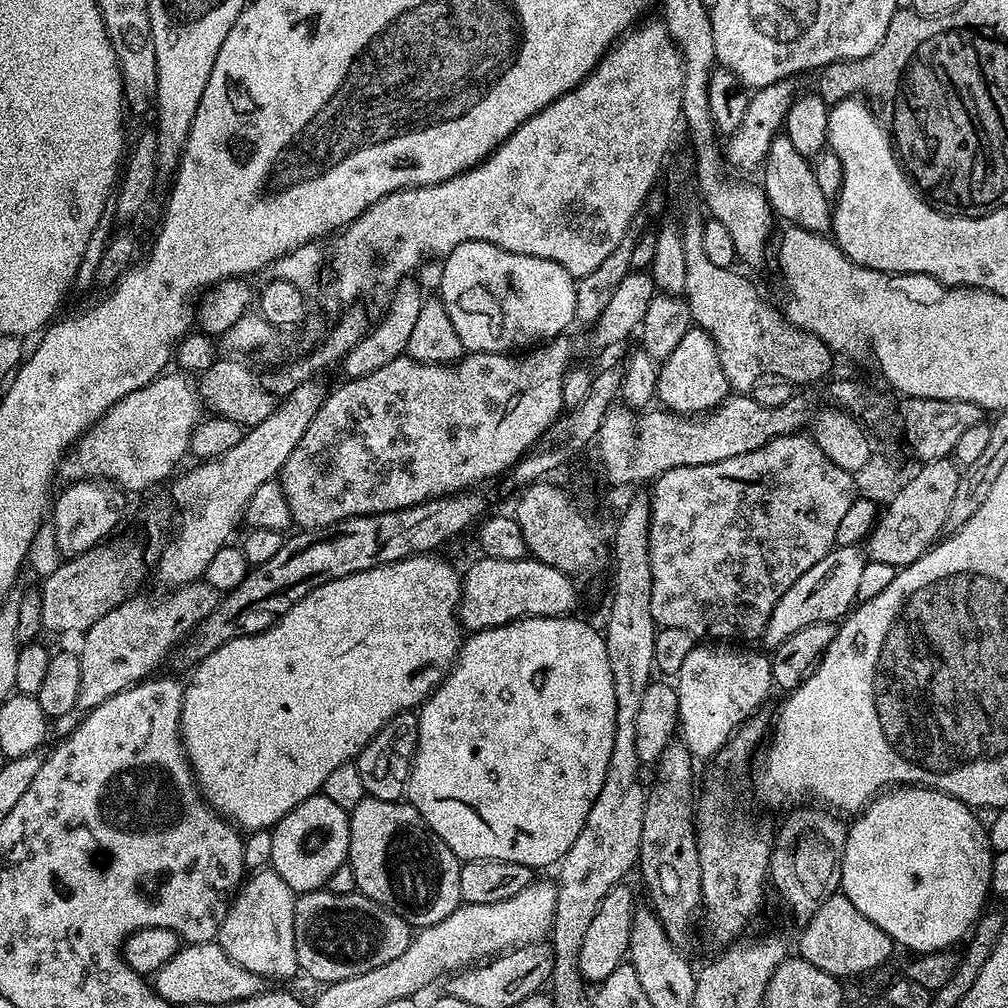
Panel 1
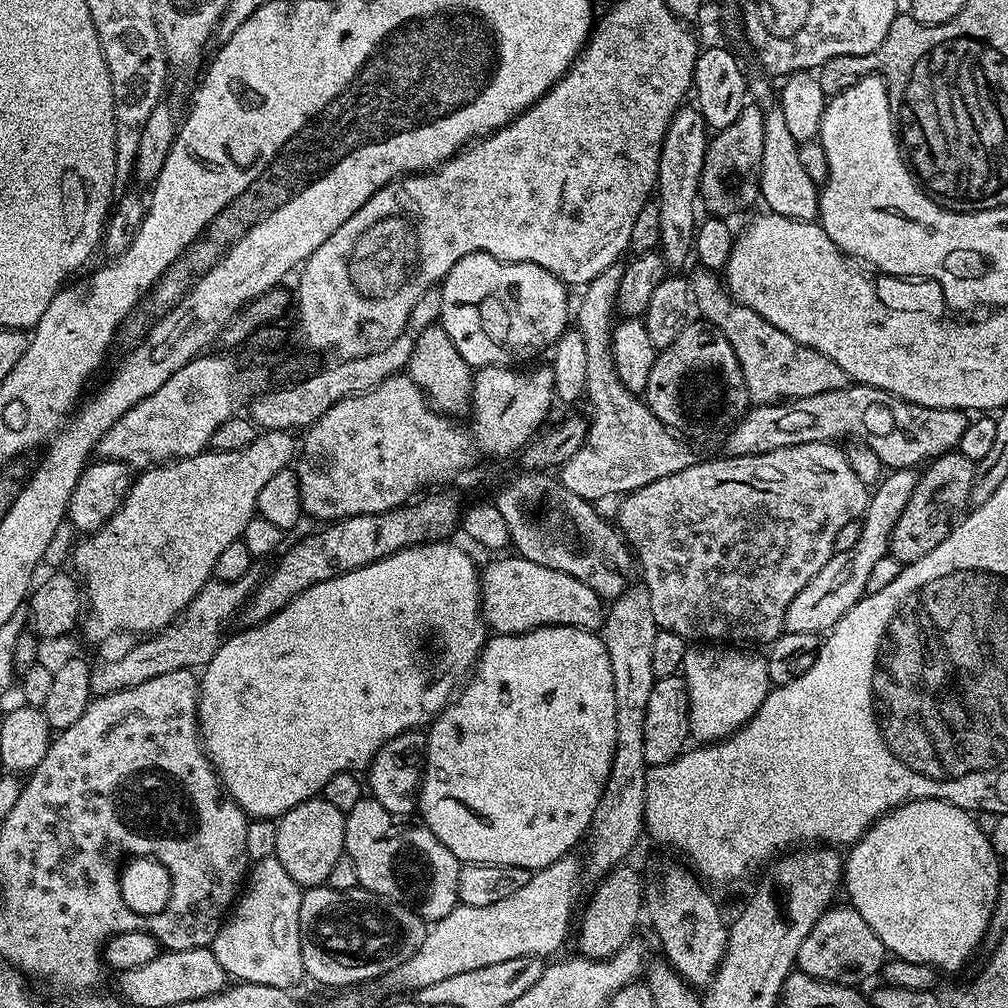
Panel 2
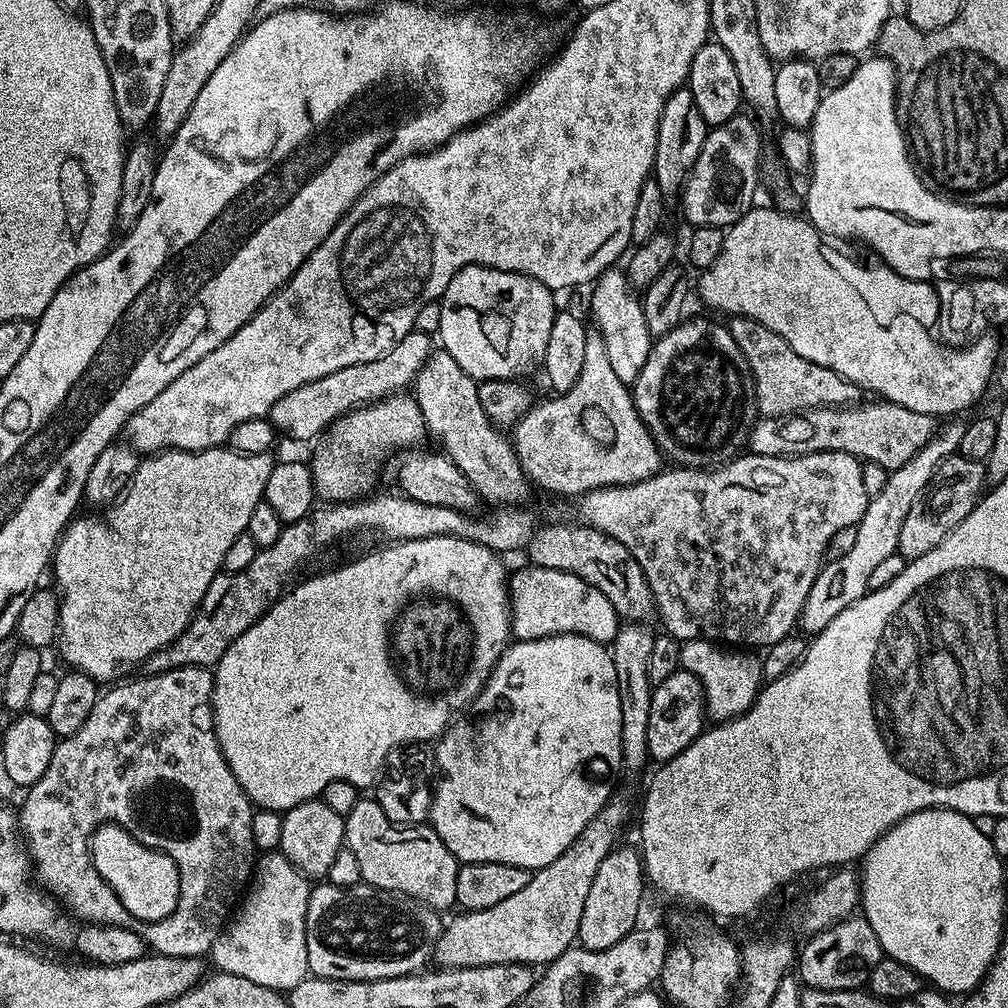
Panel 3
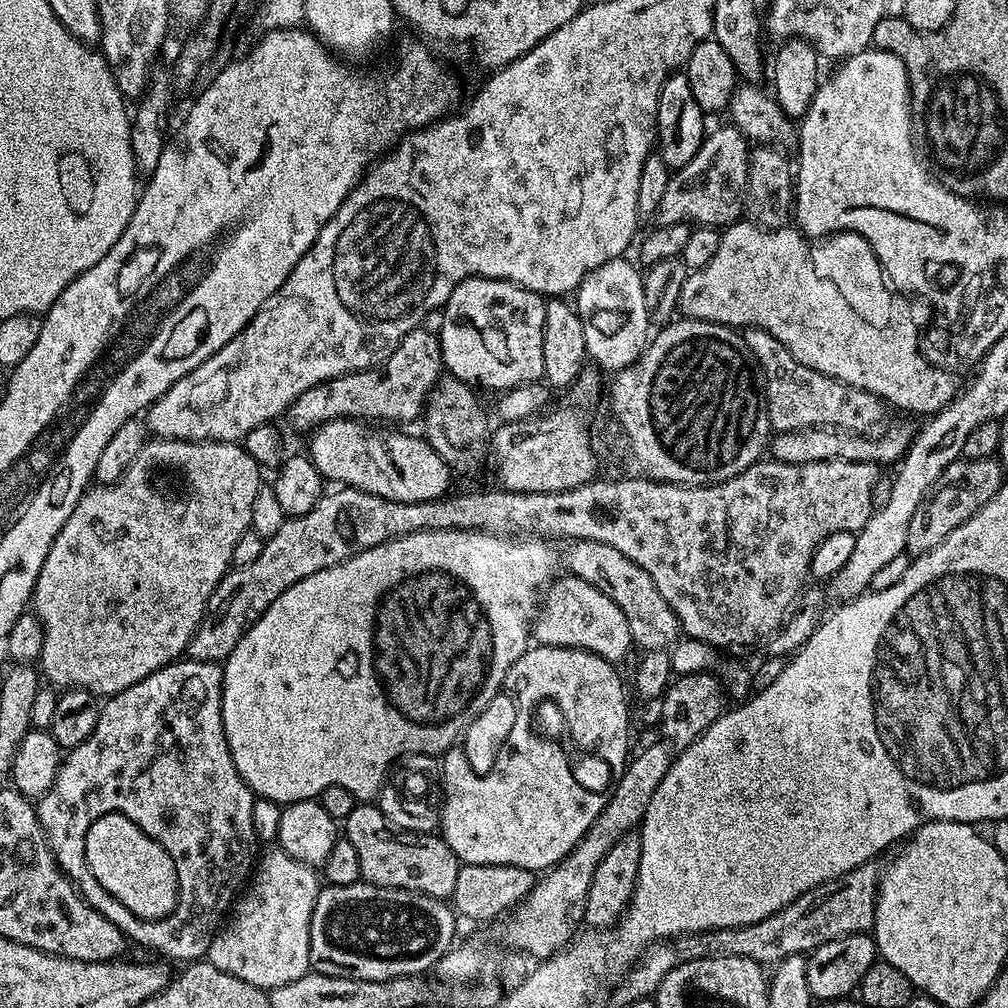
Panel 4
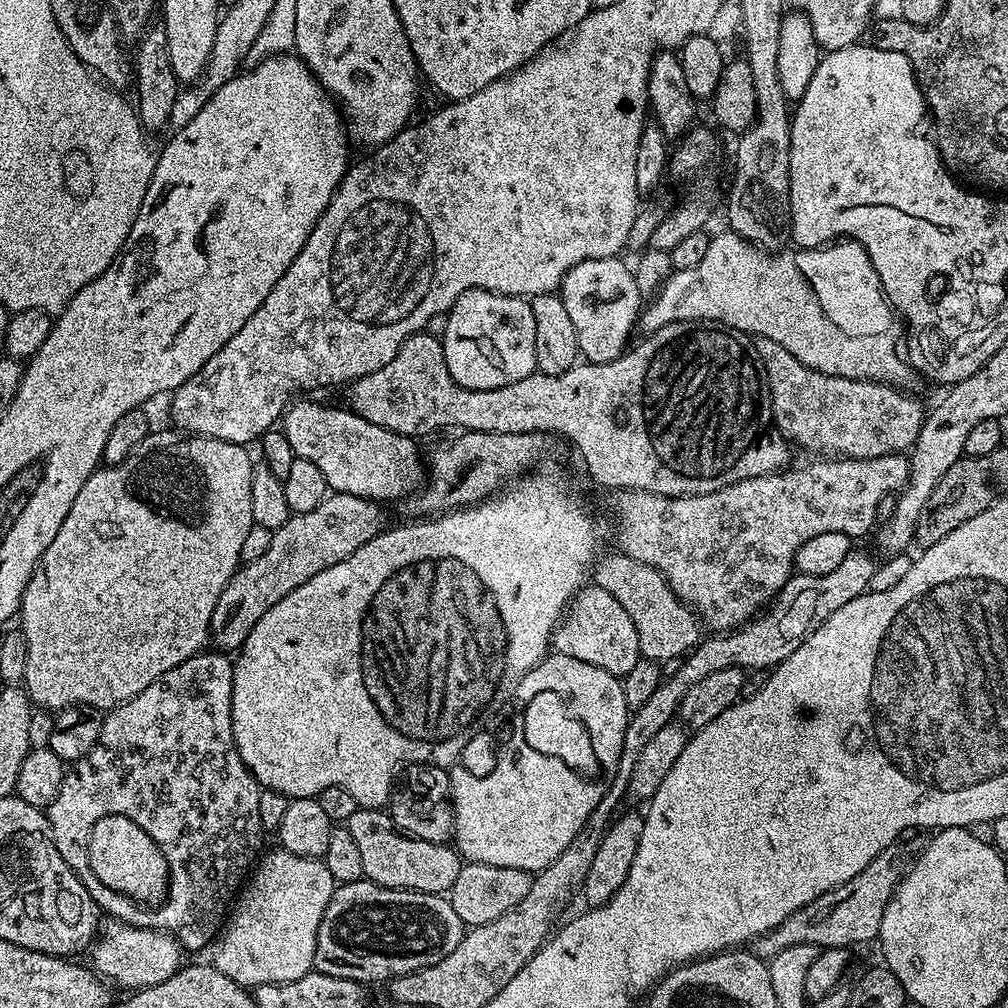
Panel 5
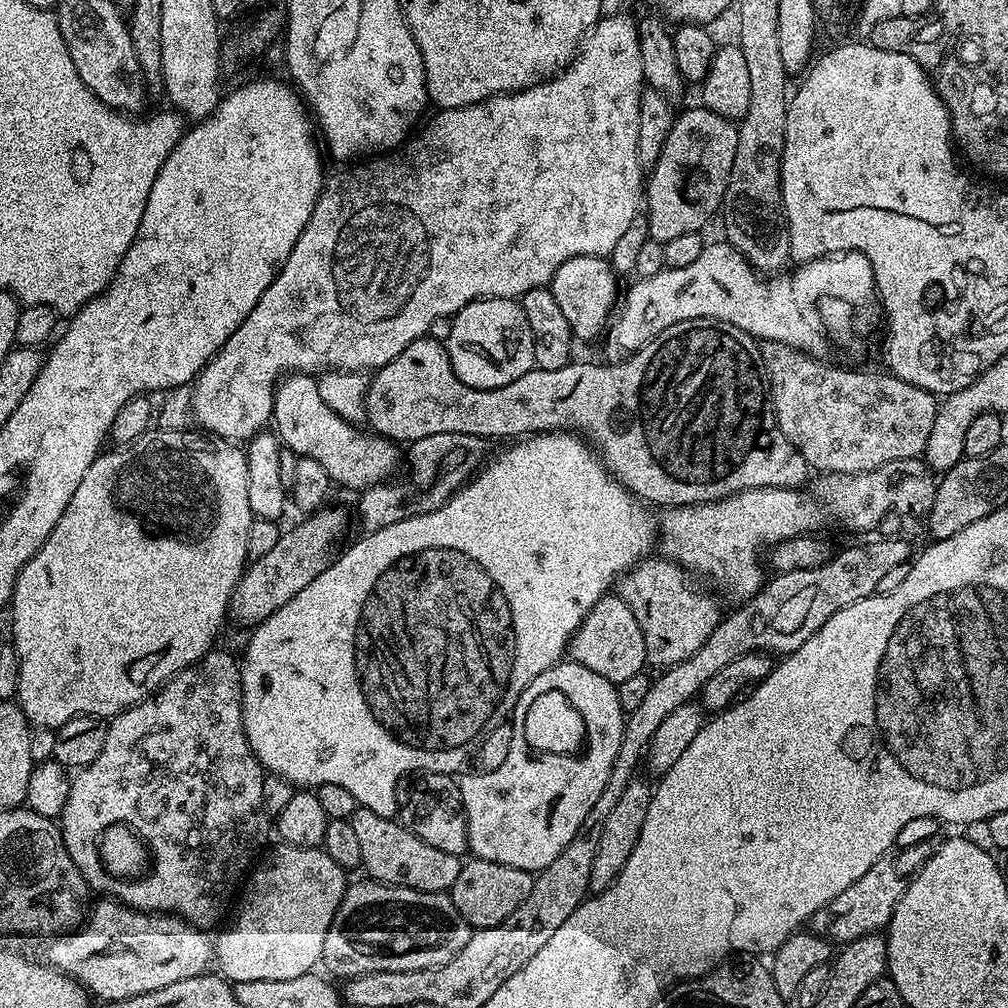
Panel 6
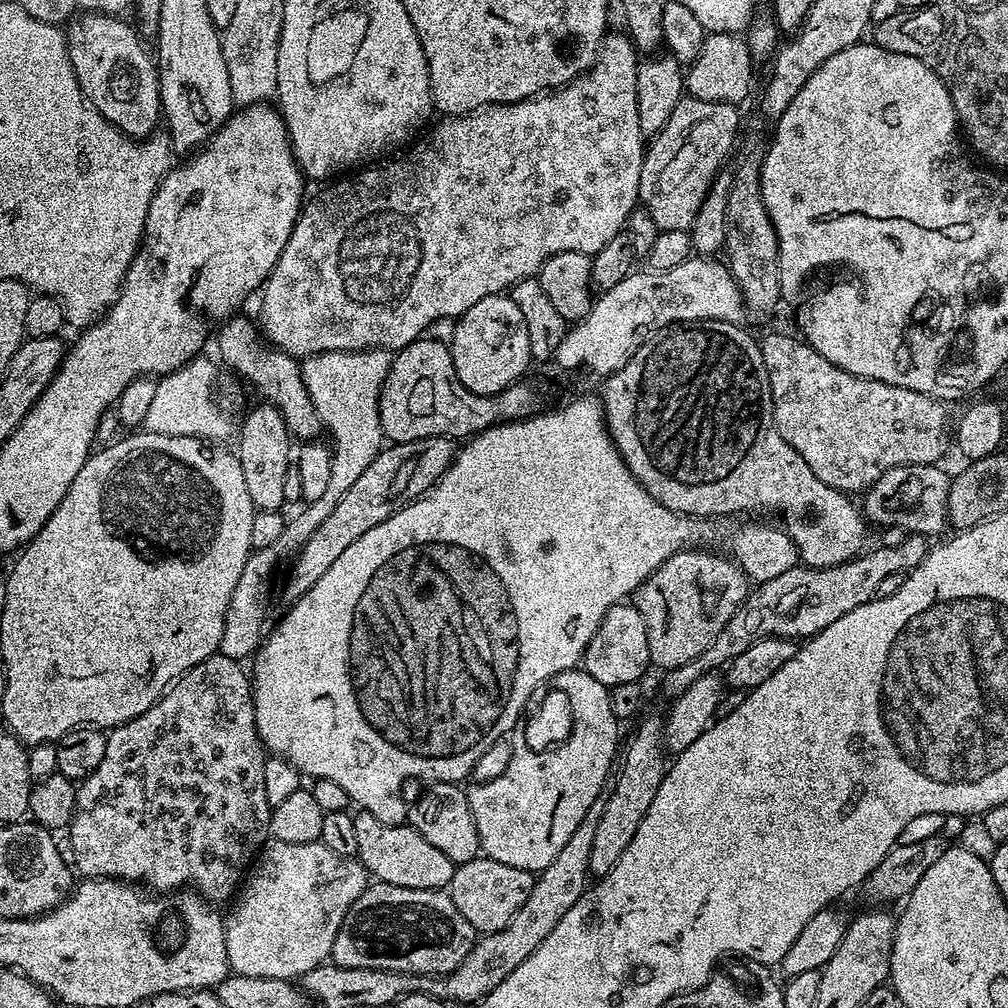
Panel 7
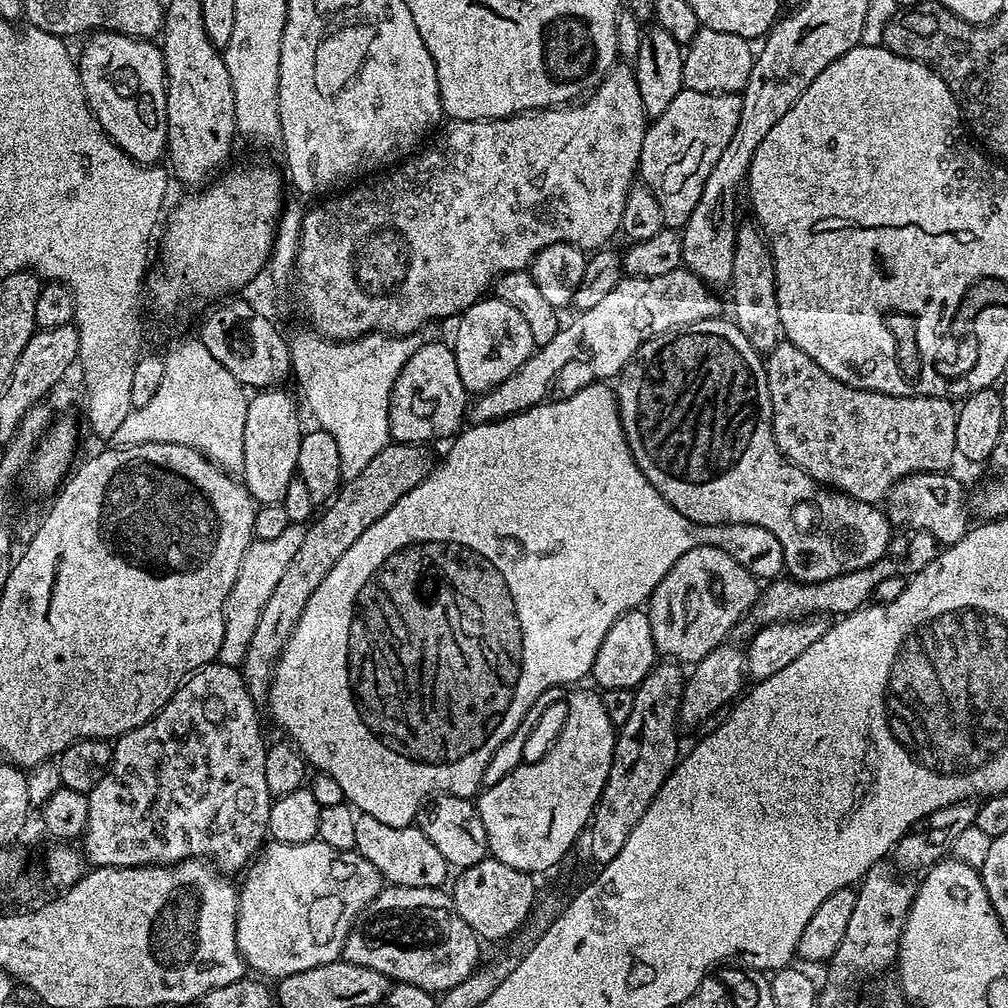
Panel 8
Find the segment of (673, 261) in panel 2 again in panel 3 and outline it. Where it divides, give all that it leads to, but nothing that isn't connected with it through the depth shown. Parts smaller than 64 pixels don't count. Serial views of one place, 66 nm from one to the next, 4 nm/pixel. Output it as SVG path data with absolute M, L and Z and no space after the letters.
M687 86L674 90L674 94L666 98L666 106L662 108L662 118L658 122L658 142L652 167L652 176L658 182L658 186L662 186L662 194L665 198L679 197L694 162L698 162L698 154L702 154L702 142L706 142L709 131L710 125L702 118L698 105L694 103L694 94L690 94Z

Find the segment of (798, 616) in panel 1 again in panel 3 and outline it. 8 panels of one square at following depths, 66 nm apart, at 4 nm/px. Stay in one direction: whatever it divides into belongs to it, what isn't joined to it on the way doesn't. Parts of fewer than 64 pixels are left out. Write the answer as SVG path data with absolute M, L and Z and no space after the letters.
M956 422L941 423L930 438L930 442L926 442L926 446L922 446L922 450L918 450L918 454L910 458L910 462L889 471L886 486L880 494L869 499L860 523L855 527L854 550L842 554L842 558L825 563L814 586L810 586L810 594L802 606L798 621L801 633L821 632L826 626L830 626L830 622L834 622L834 618L838 618L838 614L842 614L842 610L846 610L846 606L868 595L871 572L885 558L890 558L890 554L898 551L898 534L902 534L902 522L906 522L906 514L910 514L910 506L914 506L914 502L918 502L924 495L938 466L942 466L946 458L957 455L960 451L964 424L952 423Z

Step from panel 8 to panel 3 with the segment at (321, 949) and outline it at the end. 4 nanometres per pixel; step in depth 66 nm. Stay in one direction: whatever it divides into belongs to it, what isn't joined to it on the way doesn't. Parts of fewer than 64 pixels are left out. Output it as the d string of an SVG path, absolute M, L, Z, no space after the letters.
M283 852L263 853L255 861L250 883L238 907L212 943L210 960L216 963L215 967L283 993L308 979L306 906L311 893L309 877L302 875Z

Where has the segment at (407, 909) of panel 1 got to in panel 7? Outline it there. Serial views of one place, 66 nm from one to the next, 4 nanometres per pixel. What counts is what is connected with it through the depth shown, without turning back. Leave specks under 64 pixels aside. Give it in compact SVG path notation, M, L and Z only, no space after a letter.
M363 810L357 811L352 817L354 830L358 841L356 856L369 877L375 878L381 884L393 884L403 888L417 888L418 890L447 889L456 865L442 850L430 846L422 834L418 834L407 823L387 824L378 822L374 814Z

